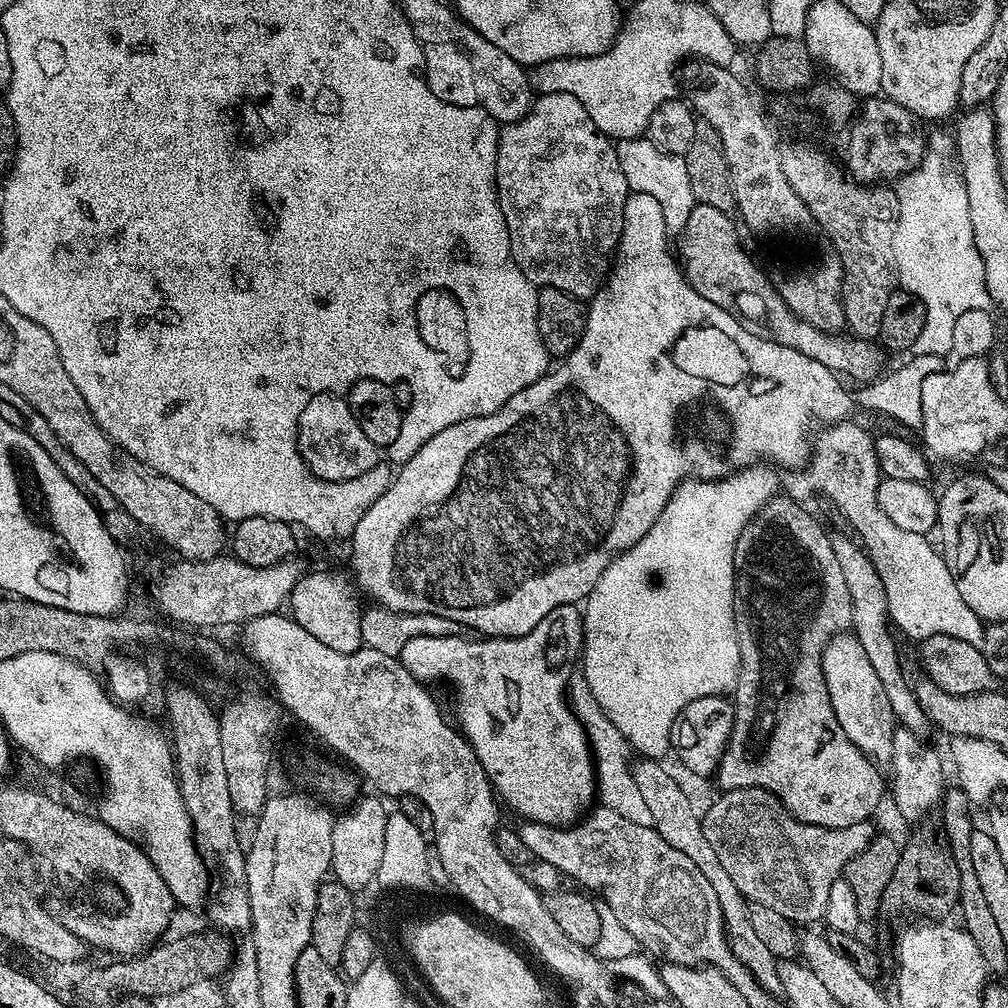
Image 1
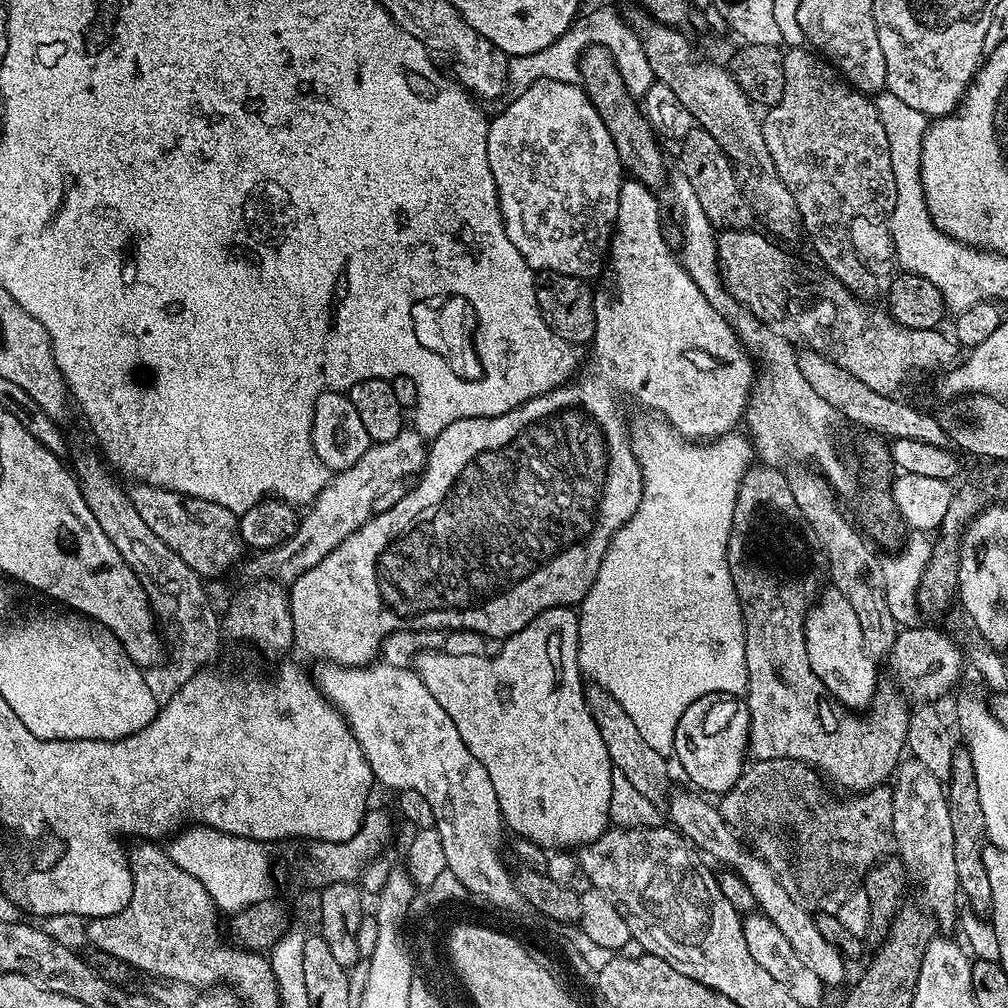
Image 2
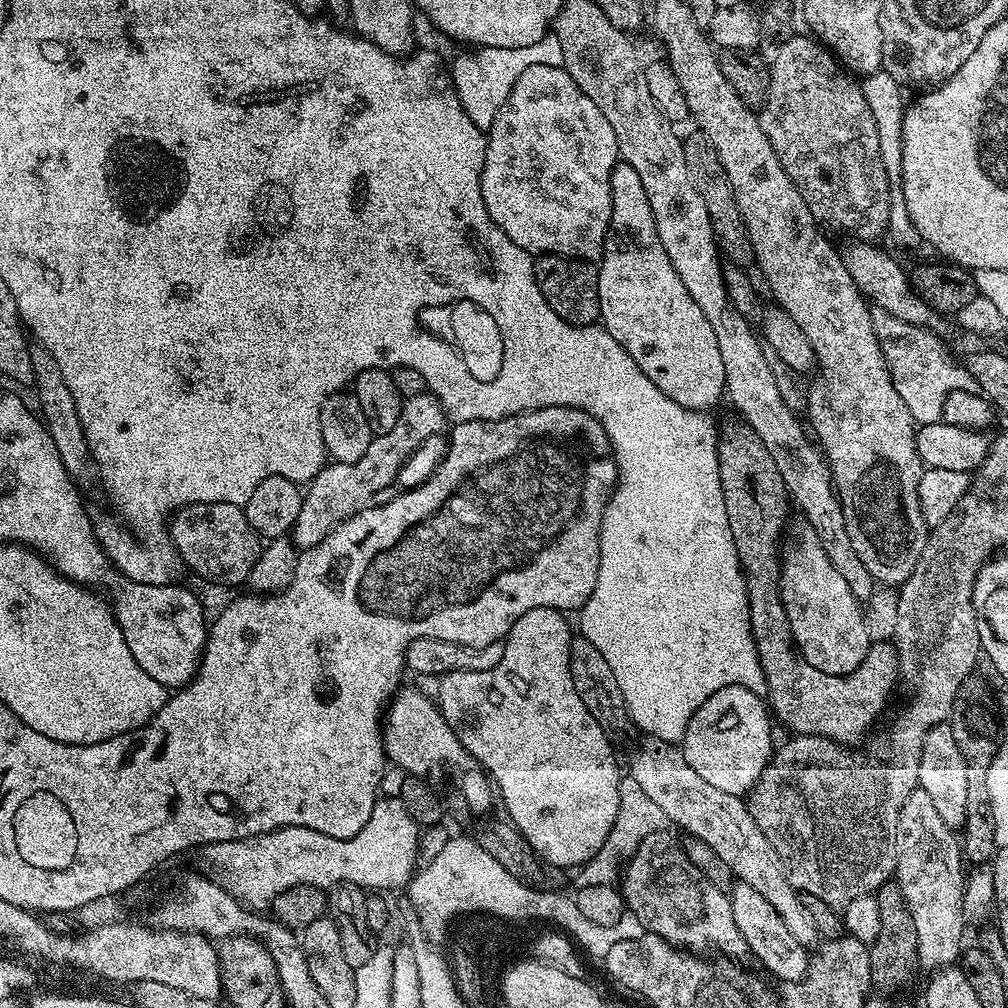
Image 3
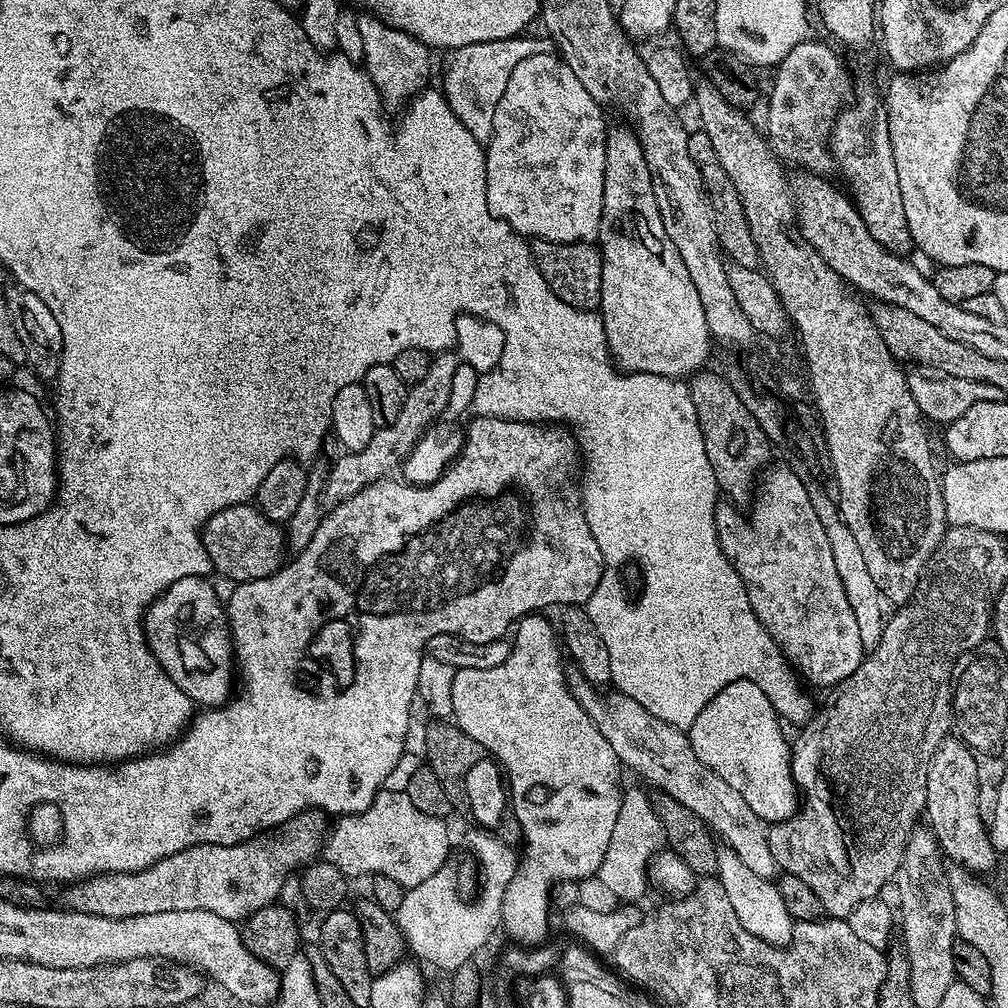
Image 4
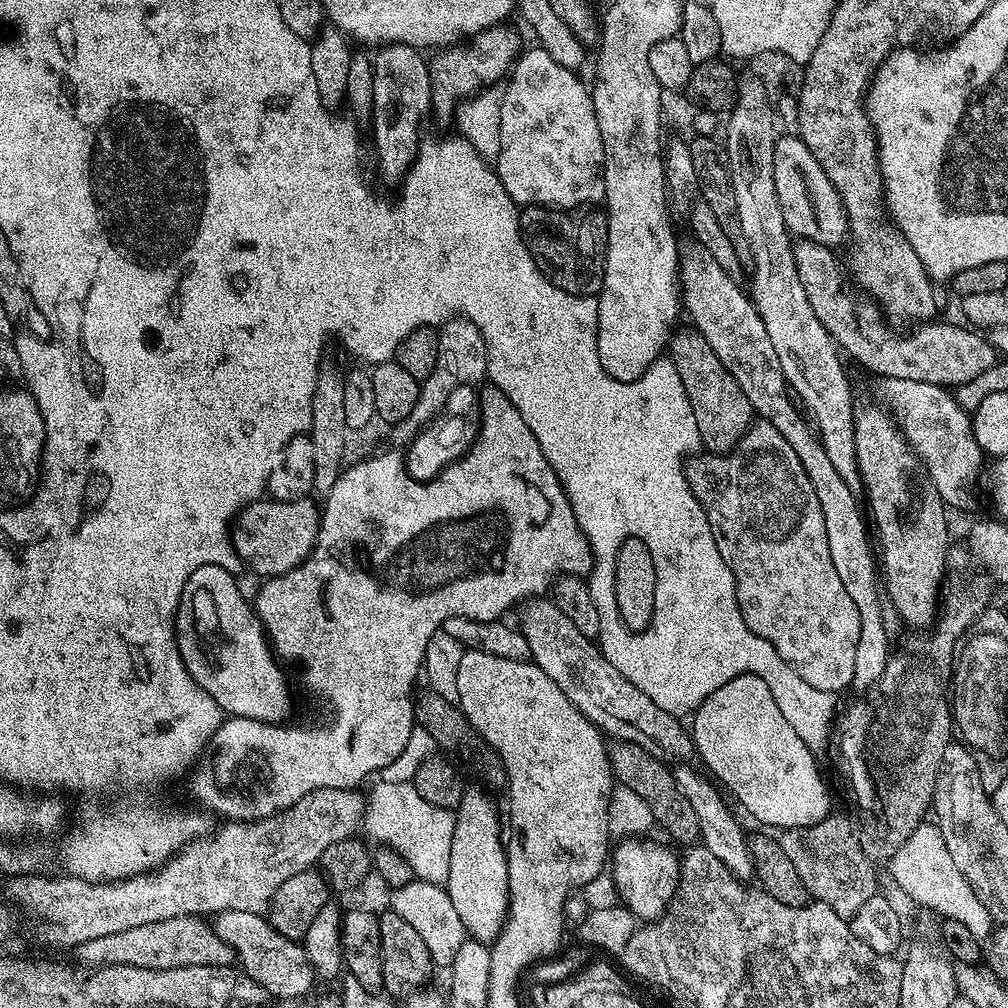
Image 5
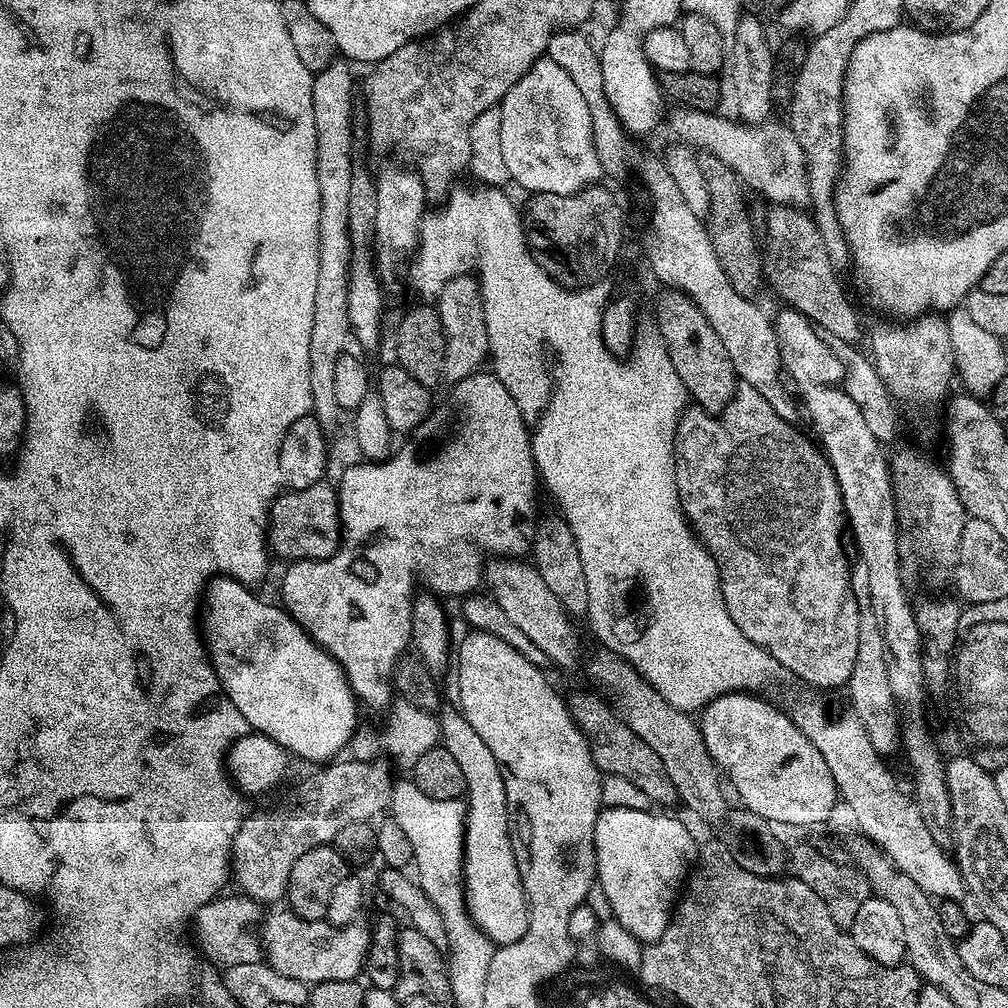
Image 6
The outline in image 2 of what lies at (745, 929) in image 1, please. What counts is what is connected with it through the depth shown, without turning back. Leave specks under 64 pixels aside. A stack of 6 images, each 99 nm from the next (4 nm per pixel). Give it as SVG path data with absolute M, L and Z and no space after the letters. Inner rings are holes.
M595 686L587 689L588 709L598 726L598 734L602 734L602 742L606 742L606 750L612 759L613 769L622 774L641 791L650 798L650 802L663 805L669 799L670 787L668 788L668 763L669 761L658 750L653 750L642 738L638 731L638 726L630 722L630 714L610 698L610 694L605 688Z

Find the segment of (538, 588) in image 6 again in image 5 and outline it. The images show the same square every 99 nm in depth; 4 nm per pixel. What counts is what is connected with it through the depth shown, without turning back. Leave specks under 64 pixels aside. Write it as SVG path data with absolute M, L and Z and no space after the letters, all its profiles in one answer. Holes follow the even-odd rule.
M533 598L527 601L519 612L518 627L526 638L526 646L530 646L531 663L537 664L542 674L548 675L558 685L558 690L562 690L562 694L566 694L566 698L570 698L576 709L595 728L600 729L605 737L613 736L613 741L638 746L654 758L665 762L688 762L691 761L688 759L693 759L694 745L689 729L685 725L683 728L680 725L683 723L662 710L662 706L654 706L654 702L650 702L650 698L646 698L646 694L642 694L642 690L638 690L638 686L630 682L630 678L622 678L621 672L615 666L610 666L610 662L606 662L606 658L600 653L599 643L593 637L582 634L582 630L578 630L578 626L574 626L574 622L570 622L570 618L562 614L562 610L558 610L555 602L548 598Z

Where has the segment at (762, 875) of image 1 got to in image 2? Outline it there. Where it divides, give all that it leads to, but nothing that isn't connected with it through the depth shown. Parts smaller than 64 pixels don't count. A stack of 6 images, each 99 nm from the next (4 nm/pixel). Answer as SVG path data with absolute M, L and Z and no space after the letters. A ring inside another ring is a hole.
M756 760L741 772L736 785L723 793L718 807L724 819L740 819L752 831L755 851L776 871L786 894L804 908L817 912L835 912L848 893L863 881L866 873L889 855L893 847L894 806L891 787L869 788L852 794L849 800L831 800L820 789L821 777L802 760Z

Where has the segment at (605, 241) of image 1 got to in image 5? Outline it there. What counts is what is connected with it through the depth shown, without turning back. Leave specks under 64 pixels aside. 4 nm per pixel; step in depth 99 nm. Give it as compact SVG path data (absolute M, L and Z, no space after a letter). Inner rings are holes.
M532 46L532 49L521 51L516 58L516 63L512 65L512 71L507 77L506 85L503 89L504 101L501 106L502 122L502 146L500 153L494 161L496 176L502 182L506 194L517 206L539 206L542 208L555 208L557 210L580 210L585 206L596 206L604 199L604 147L602 146L602 134L598 134L598 118L594 110L592 94L587 83L583 84L579 80L577 73L571 68L563 68L546 50L539 46Z

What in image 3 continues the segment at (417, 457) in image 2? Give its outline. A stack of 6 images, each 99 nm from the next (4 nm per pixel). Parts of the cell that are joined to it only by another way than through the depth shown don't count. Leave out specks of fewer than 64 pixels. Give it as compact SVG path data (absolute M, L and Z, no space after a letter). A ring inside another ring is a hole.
M425 390L417 396L405 399L404 409L394 426L394 430L373 435L370 446L366 446L366 454L358 458L358 462L345 464L329 463L312 480L307 481L303 489L302 510L298 514L296 524L290 531L290 539L297 549L313 548L322 538L326 538L344 520L349 520L363 508L369 507L372 500L383 488L397 483L397 476L405 462L426 438L445 431L446 413L439 400L431 392Z

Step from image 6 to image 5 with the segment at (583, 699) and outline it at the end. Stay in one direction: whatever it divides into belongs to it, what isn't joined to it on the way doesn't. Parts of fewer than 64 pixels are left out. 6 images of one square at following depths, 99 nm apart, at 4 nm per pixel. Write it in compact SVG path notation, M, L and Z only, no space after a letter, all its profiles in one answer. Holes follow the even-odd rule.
M623 742L613 743L609 747L608 757L613 777L623 787L634 790L634 794L639 794L646 801L646 806L650 806L650 814L654 814L656 824L668 831L669 841L677 840L672 842L692 846L700 840L698 814L694 814L694 806L690 806L686 794L682 794L678 786L675 771L665 761L654 758L638 746Z

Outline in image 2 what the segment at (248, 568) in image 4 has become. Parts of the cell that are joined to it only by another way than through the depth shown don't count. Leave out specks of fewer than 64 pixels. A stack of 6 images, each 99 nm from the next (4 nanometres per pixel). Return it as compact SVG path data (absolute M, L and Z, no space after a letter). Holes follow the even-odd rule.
M133 483L130 495L134 510L144 519L146 526L190 566L202 578L220 576L232 568L232 563L240 556L242 541L237 513L226 510L218 502L206 502L202 498L183 496L181 492L155 488L149 484Z

